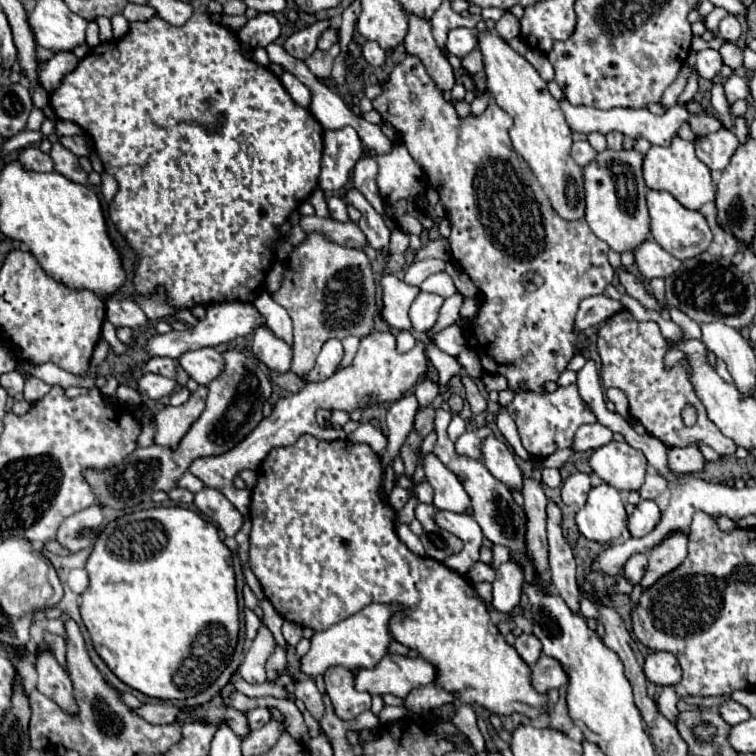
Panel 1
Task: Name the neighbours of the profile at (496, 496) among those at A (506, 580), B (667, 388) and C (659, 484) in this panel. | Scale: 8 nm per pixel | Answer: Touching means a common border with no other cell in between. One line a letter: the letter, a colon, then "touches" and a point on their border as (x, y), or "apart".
A: touches (518, 563)
B: apart
C: apart

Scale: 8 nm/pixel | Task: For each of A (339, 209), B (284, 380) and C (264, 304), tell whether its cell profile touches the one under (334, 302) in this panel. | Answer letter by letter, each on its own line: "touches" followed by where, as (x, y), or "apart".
A: apart
B: touches (296, 374)
C: touches (288, 315)

